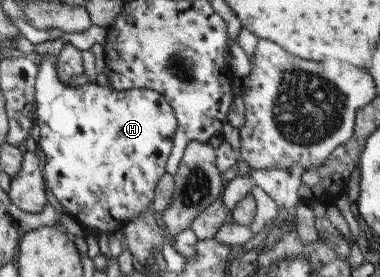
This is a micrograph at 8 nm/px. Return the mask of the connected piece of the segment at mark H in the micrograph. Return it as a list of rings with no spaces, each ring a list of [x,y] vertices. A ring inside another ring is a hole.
[[[42,56],[34,87],[36,117],[40,126],[39,144],[45,153],[44,179],[52,195],[89,234],[105,231],[109,235],[121,233],[126,219],[138,217],[151,207],[154,191],[166,173],[166,161],[173,148],[177,117],[164,97],[150,89],[118,91],[111,85],[102,87],[87,82],[69,86],[57,75],[56,57]]]

